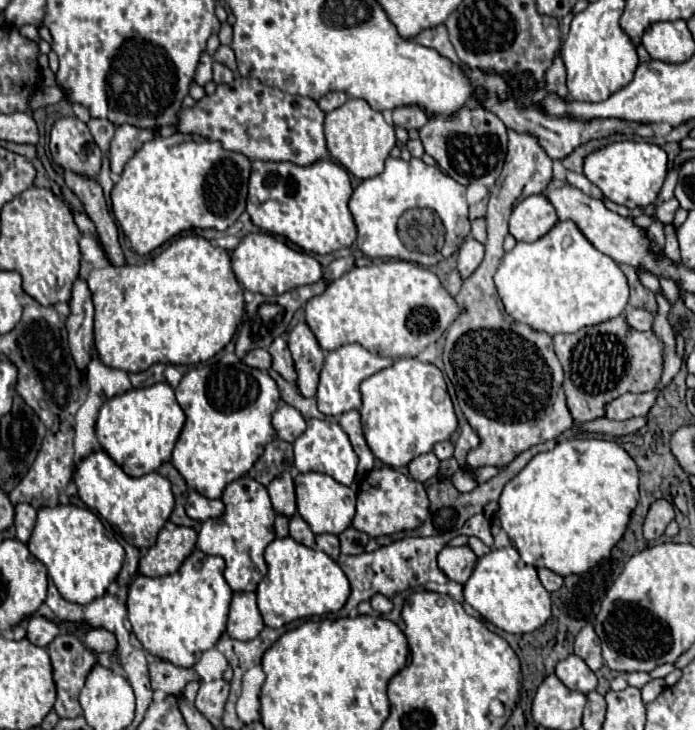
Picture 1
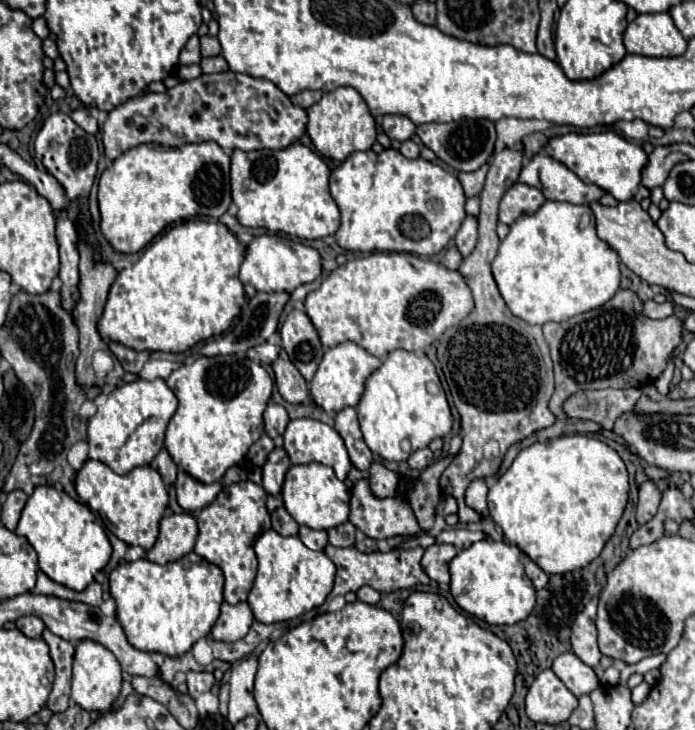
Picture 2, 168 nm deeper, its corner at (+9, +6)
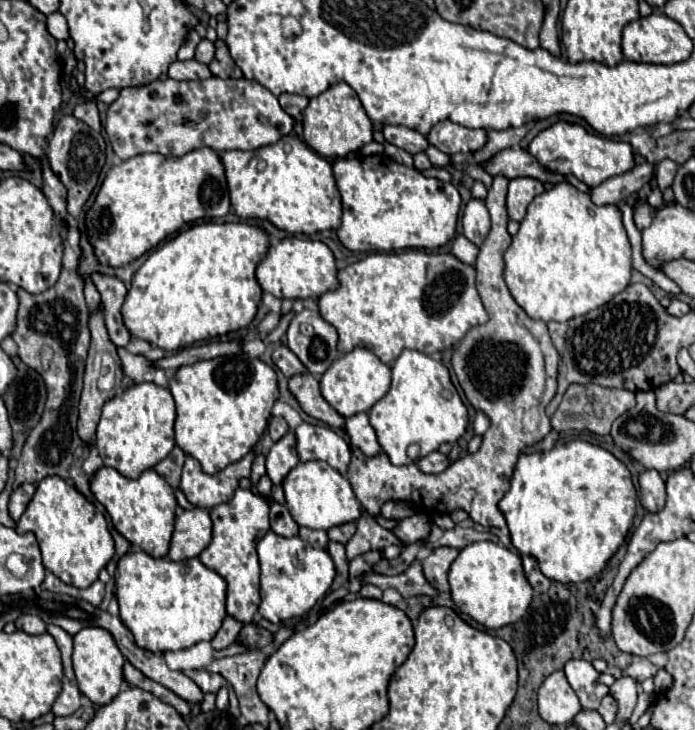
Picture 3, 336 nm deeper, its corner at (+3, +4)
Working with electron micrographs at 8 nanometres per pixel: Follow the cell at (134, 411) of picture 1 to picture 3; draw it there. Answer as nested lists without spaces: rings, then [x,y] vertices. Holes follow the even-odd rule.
[[[139,382],[103,406],[95,446],[105,466],[115,468],[127,478],[137,478],[141,472],[153,468],[157,462],[169,456],[175,446],[173,424],[175,402],[171,392],[153,382]]]

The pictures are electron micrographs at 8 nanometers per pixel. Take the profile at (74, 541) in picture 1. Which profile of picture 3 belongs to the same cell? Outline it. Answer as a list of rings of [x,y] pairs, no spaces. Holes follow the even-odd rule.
[[[47,476],[39,482],[35,496],[31,498],[27,510],[17,522],[15,528],[19,534],[33,532],[41,552],[43,564],[65,584],[87,588],[97,580],[97,574],[111,560],[115,548],[113,538],[107,530],[107,520],[101,512],[97,512],[95,504],[91,504],[75,486],[69,486],[59,476]]]

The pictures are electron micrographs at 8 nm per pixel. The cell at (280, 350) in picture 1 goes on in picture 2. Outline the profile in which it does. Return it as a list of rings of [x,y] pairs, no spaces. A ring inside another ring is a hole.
[[[281,348],[279,352],[279,358],[271,364],[273,372],[275,372],[275,382],[277,382],[277,388],[281,392],[281,396],[287,400],[287,402],[293,402],[293,404],[301,404],[301,402],[309,402],[309,396],[307,396],[307,384],[303,380],[303,376],[299,374],[299,370],[291,364],[287,352]]]

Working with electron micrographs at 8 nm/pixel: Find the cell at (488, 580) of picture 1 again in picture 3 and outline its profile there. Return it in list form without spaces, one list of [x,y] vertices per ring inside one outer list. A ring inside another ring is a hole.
[[[473,542],[463,550],[459,550],[459,556],[449,568],[449,584],[451,584],[451,598],[457,604],[457,608],[463,614],[469,614],[481,626],[493,628],[493,630],[517,622],[527,612],[527,606],[531,604],[531,598],[533,598],[531,586],[527,586],[527,580],[523,578],[521,558],[515,552],[495,542]]]

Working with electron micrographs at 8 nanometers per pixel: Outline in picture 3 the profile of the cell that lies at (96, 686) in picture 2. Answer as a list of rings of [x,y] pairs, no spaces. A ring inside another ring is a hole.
[[[87,626],[73,636],[73,670],[77,684],[81,694],[85,694],[93,704],[109,704],[119,694],[123,684],[123,664],[125,658],[119,652],[109,630]]]

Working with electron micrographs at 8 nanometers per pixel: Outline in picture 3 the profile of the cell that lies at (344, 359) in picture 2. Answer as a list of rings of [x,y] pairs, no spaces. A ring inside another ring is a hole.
[[[355,348],[349,354],[335,360],[329,370],[321,378],[321,394],[323,398],[345,418],[369,412],[371,406],[381,400],[391,386],[391,368],[383,364],[371,350],[367,348]]]

